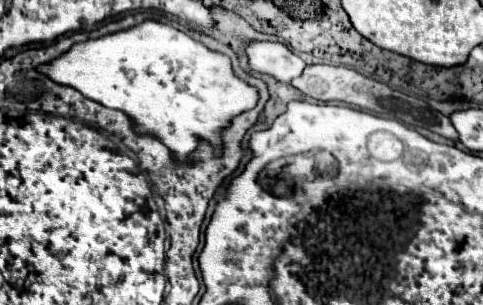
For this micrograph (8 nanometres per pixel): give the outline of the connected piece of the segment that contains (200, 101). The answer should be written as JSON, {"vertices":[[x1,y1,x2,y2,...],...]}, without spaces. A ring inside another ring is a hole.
{"vertices":[[151,19,125,31,77,43,69,53,63,53,61,57,53,59,49,65,41,65,39,69,55,83,71,85,87,99,93,99,111,109,125,111,133,119,137,133,151,133,159,137,173,151,175,159,181,161,185,161,185,157,197,147,199,139,213,141,217,145,215,153,221,153,219,131,229,125,235,115,253,109,257,103,257,89,249,87,233,75,227,55,209,51,203,43,191,39,187,33]]}

